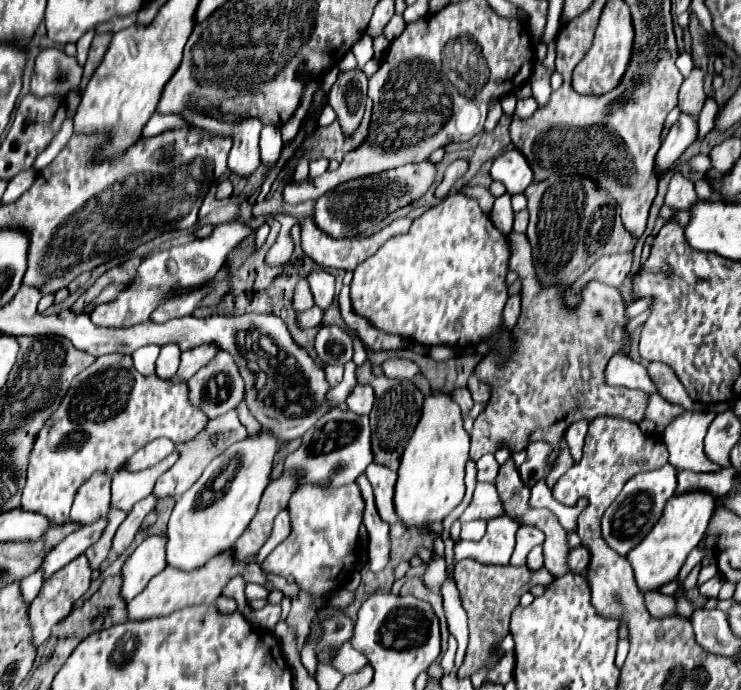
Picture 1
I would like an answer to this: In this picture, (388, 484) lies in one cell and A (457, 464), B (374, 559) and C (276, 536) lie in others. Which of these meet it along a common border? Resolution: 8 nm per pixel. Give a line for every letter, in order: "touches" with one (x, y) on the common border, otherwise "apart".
A: touches (393, 497)
B: touches (374, 501)
C: apart

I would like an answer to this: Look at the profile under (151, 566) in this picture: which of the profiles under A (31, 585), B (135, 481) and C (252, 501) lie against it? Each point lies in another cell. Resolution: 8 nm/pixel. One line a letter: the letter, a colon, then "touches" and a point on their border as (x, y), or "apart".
A: apart
B: apart
C: touches (165, 549)

